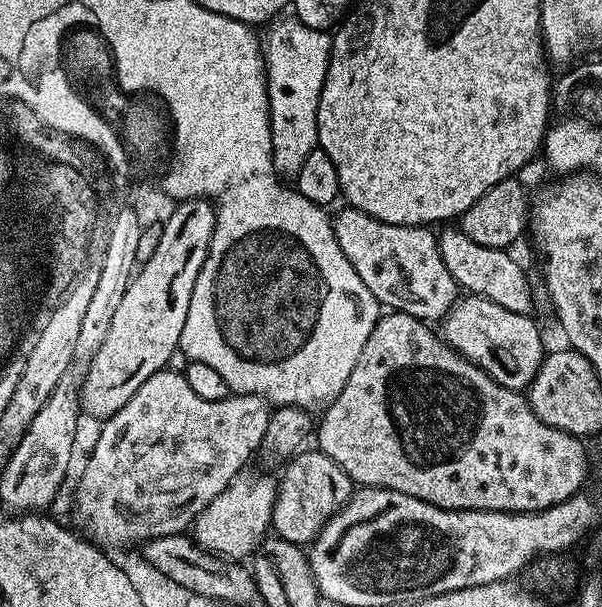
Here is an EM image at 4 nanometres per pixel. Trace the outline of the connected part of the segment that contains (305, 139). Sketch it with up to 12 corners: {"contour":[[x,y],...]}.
{"contour":[[295,17],[263,31],[273,168],[317,146],[333,44]]}

